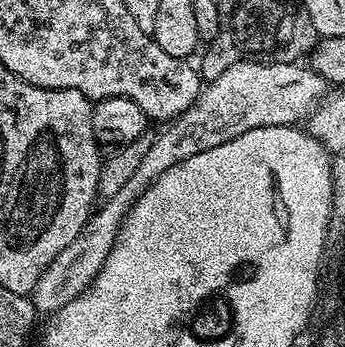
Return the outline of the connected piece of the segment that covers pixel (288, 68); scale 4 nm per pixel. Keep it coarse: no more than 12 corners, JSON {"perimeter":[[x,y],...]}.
{"perimeter":[[298,61],[238,62],[155,134],[29,295],[87,290],[131,205],[173,164],[310,119],[328,83]]}

